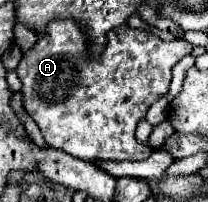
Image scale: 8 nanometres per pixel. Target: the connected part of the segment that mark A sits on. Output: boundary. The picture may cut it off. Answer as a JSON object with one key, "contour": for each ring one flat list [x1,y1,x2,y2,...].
{"contour":[[54,19,42,31,34,31,38,41,32,49,22,53,16,73,22,81,22,99,28,115,38,123,46,143,54,149,62,149,78,159,110,159,110,161,142,161,152,149,142,145,134,131,138,119,142,119,148,107,168,91,172,79,172,67,188,53,192,43,186,39,164,41,148,29,130,29,128,25,108,31,108,43,104,51,92,57,88,35,74,19]]}

